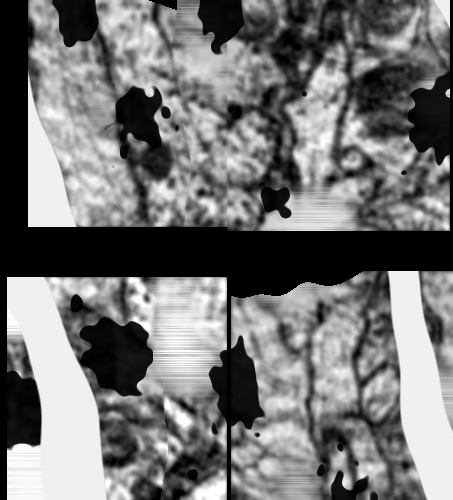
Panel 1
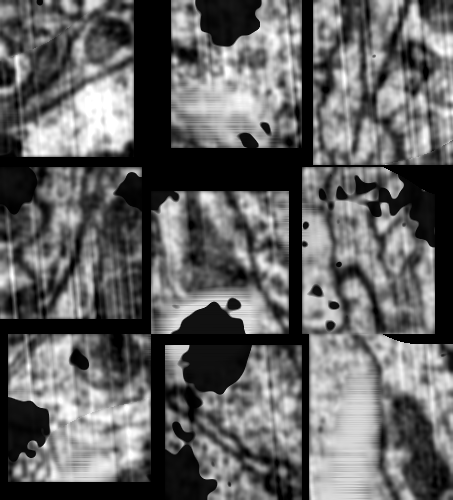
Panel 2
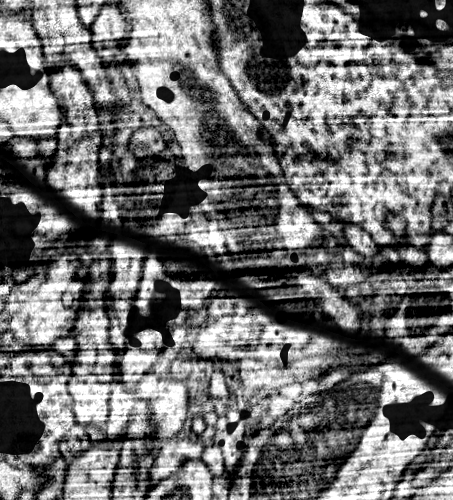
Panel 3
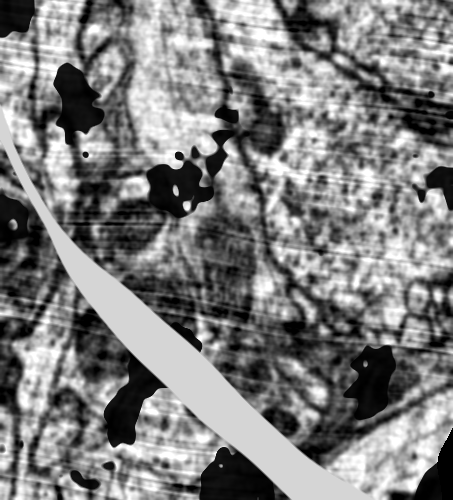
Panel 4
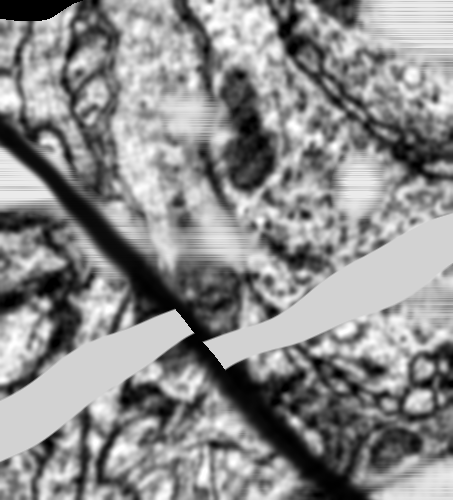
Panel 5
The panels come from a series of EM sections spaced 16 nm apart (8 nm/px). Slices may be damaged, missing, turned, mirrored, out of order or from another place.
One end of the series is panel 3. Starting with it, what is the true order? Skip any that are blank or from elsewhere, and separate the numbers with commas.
3, 2, 5, 4, 1

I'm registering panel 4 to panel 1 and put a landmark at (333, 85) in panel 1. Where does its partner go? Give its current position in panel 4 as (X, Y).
(61, 320)

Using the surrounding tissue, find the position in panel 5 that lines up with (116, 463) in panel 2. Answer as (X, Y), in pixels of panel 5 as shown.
(267, 494)

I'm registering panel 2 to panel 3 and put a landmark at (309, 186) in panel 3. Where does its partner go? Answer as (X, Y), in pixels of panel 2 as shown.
(278, 288)

